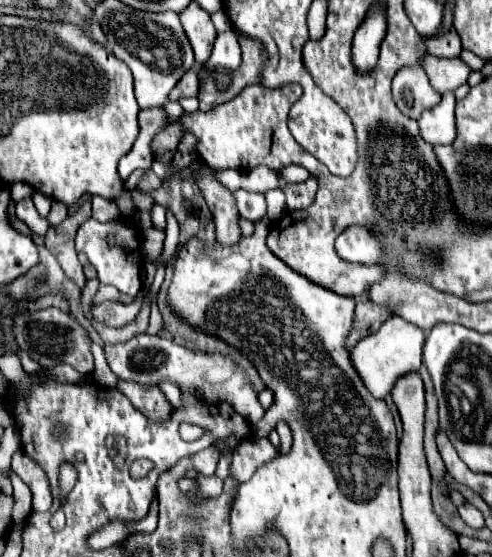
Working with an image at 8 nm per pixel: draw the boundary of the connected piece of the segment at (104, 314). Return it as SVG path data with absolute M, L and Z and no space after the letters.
M140 290L140 294L130 304L102 302L98 306L92 306L92 310L90 310L92 320L98 320L98 322L112 326L112 328L122 328L122 326L134 322L134 318L138 316L138 312L142 308L144 298L146 298L146 290Z

